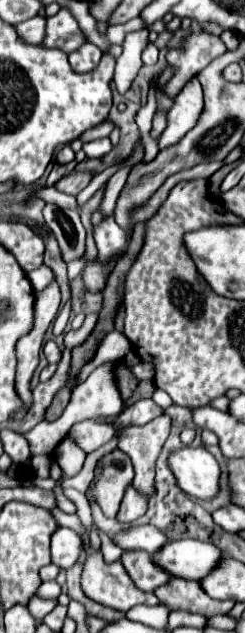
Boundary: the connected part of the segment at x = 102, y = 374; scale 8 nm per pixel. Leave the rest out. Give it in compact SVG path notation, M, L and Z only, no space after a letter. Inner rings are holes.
M107 361L103 365L99 365L83 385L79 385L75 391L73 391L73 397L67 405L67 409L63 411L63 415L49 423L49 421L41 421L37 427L33 427L29 433L25 433L25 437L29 441L37 441L39 439L39 447L43 447L41 443L47 443L49 437L55 437L55 445L65 437L65 433L69 431L69 425L77 423L77 421L83 421L85 417L111 417L111 415L117 415L121 409L123 409L123 399L121 399L121 393L119 393L119 387L117 387L117 377L115 377L115 361Z

